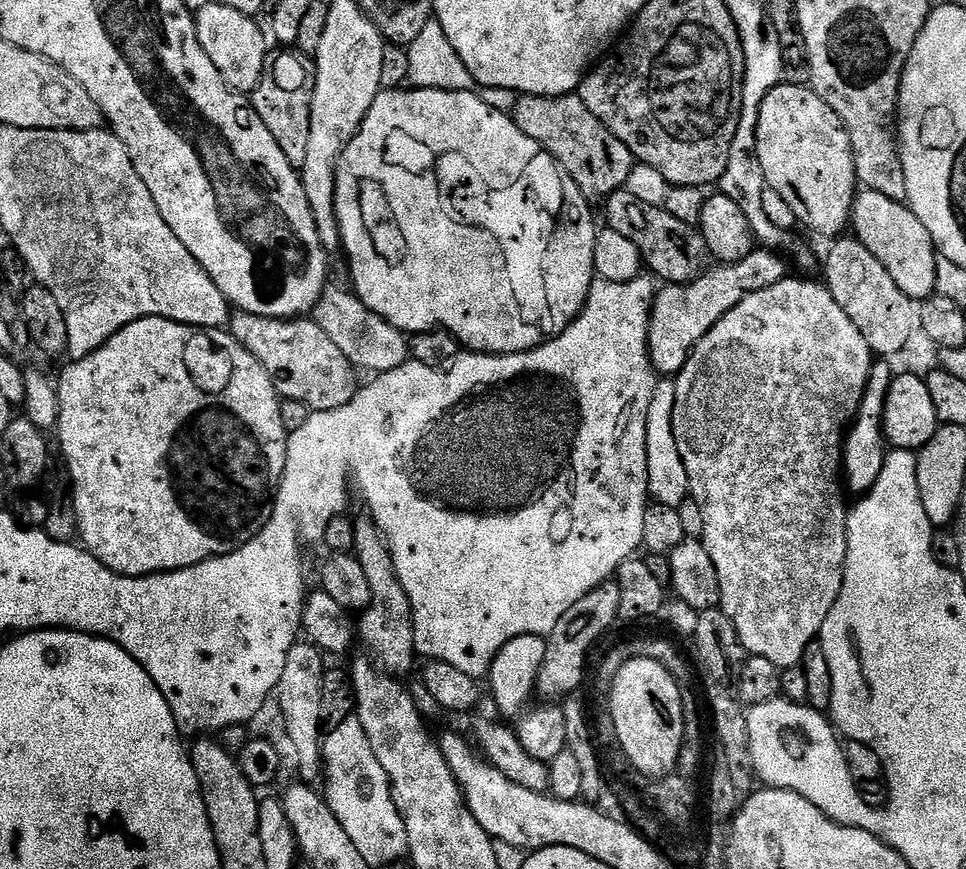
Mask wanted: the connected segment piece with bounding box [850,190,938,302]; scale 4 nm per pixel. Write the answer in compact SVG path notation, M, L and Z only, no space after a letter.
M861 191L852 205L850 228L856 231L853 232L855 239L864 244L866 250L870 250L870 254L882 262L882 266L886 266L898 290L902 290L902 294L909 296L913 302L923 302L937 291L936 246L907 203L892 201L872 191Z

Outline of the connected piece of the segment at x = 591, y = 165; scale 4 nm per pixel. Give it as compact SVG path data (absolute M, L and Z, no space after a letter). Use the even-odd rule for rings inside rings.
M569 94L567 96L526 96L521 95L516 101L514 110L510 113L512 121L518 126L518 130L522 130L522 134L526 134L530 138L534 138L534 142L538 142L541 148L545 148L553 158L560 163L560 167L568 173L572 181L579 188L588 188L588 192L604 192L607 196L611 193L608 188L612 188L612 184L618 185L619 189L623 189L620 180L627 185L628 179L624 177L624 172L630 174L628 169L628 156L631 154L626 145L618 140L613 132L607 128L598 118L594 118L594 114L590 114L590 110L586 110L586 106L580 101L579 95Z

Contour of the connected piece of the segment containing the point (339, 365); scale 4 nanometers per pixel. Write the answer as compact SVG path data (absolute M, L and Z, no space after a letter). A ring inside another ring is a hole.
M237 311L231 317L230 331L232 337L247 352L254 354L256 361L270 373L277 393L285 400L302 402L312 412L325 412L326 410L338 410L338 406L346 406L346 402L350 402L358 391L357 369L353 368L352 363L346 358L346 354L342 354L342 350L338 350L338 346L334 346L333 340L326 334L326 330L322 330L322 326L318 326L315 319L259 316Z

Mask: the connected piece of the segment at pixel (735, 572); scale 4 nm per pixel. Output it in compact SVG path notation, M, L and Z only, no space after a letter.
M786 278L774 286L766 286L742 298L734 310L726 313L700 339L684 369L674 378L674 442L678 442L678 454L682 454L682 462L686 466L690 496L701 507L705 526L702 541L714 562L720 583L719 607L728 615L730 622L734 622L734 630L738 630L738 638L745 650L754 656L770 658L770 662L782 670L799 665L806 646L810 646L819 637L822 622L826 622L826 614L830 614L842 590L850 511L849 505L844 505L845 489L842 487L844 437L846 426L851 425L856 418L874 363L874 353L866 338L862 338L862 330L858 330L858 326L846 318L846 310L834 302L827 287L823 283L815 284L808 280L812 278L792 279Z

